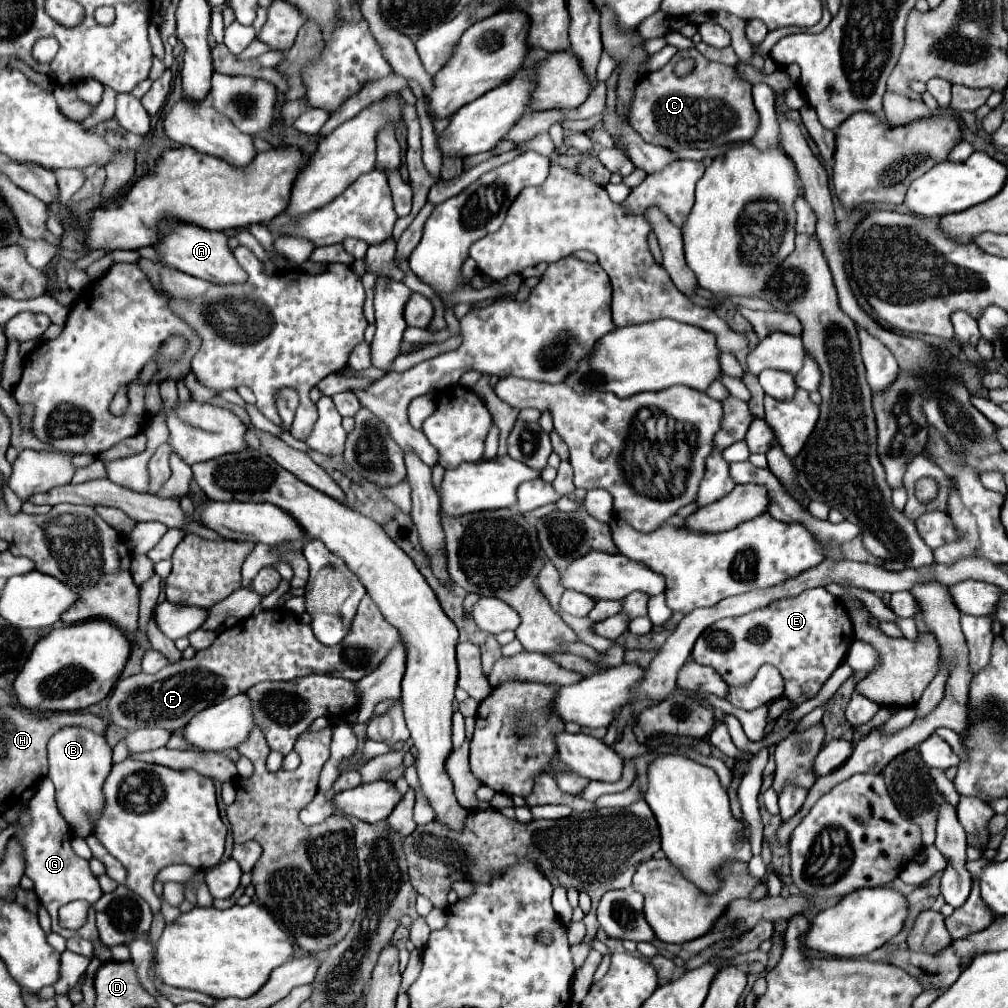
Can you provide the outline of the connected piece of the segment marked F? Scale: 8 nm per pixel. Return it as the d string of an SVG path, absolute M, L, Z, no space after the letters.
M369 595L361 599L351 631L335 647L321 645L313 635L313 629L283 607L261 611L219 633L215 643L197 651L193 659L167 665L155 675L137 673L121 679L109 699L111 721L123 729L159 727L173 733L201 709L235 697L237 693L245 693L261 681L289 681L313 673L359 681L375 671L395 645L397 629L385 621Z

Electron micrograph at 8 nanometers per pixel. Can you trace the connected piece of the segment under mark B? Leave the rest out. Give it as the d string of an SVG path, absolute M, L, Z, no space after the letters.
M65 727L49 741L49 777L55 783L57 809L77 837L89 837L105 807L103 783L111 771L111 747L105 737L83 727Z

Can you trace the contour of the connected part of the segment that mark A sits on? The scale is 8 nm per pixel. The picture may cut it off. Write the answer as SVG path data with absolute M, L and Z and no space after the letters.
M175 223L171 233L165 235L163 241L155 245L155 249L159 249L163 263L169 269L183 271L213 285L241 285L247 281L247 273L241 269L241 265L237 265L237 259L227 245L227 237L219 231L203 231L195 225Z

